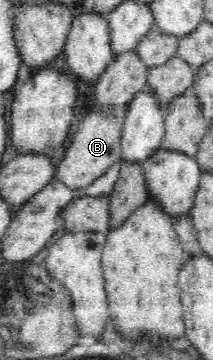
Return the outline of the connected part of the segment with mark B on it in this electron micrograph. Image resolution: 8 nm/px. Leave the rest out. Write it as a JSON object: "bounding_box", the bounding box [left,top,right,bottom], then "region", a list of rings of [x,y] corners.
{"bounding_box":[55,102,123,189],"region":[[[96,102],[88,115],[79,123],[70,146],[66,148],[64,157],[55,168],[55,180],[72,189],[85,189],[90,186],[96,179],[102,177],[108,168],[123,158],[121,150],[123,118],[112,115],[106,116],[97,106]]]}

